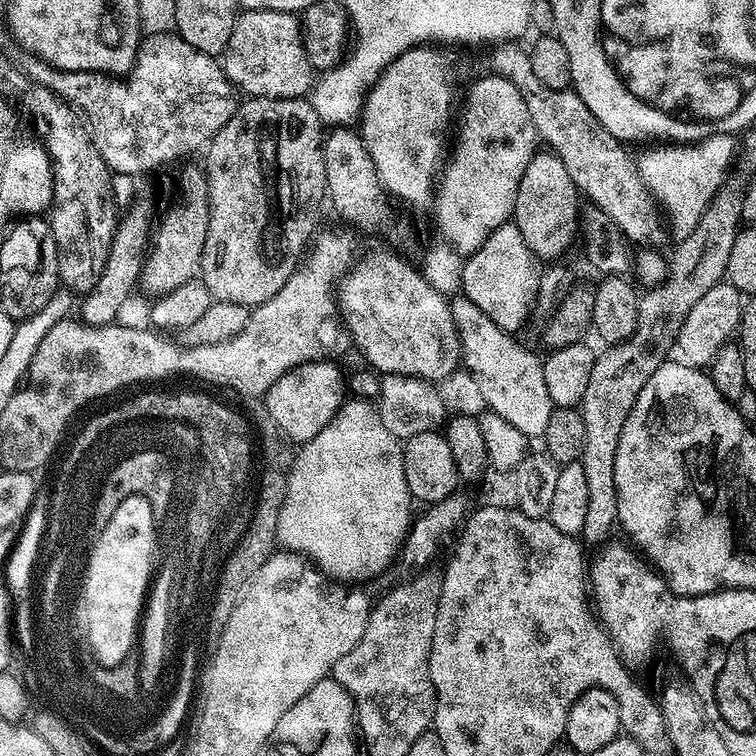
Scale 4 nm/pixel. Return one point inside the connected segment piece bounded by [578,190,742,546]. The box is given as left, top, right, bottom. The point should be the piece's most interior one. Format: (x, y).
(701, 260)

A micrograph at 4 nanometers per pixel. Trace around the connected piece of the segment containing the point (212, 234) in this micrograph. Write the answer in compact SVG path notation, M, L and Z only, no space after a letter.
M265 96L237 103L230 122L226 122L226 126L214 134L206 148L210 230L206 230L206 246L202 246L199 274L199 279L208 287L213 300L255 306L274 298L274 294L286 286L321 223L320 203L325 203L328 191L324 161L325 135L319 116L307 99L271 100Z

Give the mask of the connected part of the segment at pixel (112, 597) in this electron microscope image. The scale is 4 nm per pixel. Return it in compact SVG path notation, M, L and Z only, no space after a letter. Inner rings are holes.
M131 496L114 510L110 522L100 531L96 556L92 563L92 573L88 575L88 616L90 617L90 638L96 644L100 665L114 667L122 662L133 651L138 640L135 626L142 617L145 599L148 595L149 584L144 581L144 576L151 577L146 568L146 561L152 552L152 530L156 527L154 510L150 506L147 496Z

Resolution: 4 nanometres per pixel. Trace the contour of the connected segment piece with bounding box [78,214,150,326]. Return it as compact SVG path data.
M131 214L125 215L116 227L112 236L112 245L106 258L106 266L98 278L98 282L89 292L83 293L82 301L78 304L78 316L90 326L106 326L117 319L120 307L128 300L132 287L137 287L142 271L142 261L146 256L146 245L150 240L150 228L145 221Z

